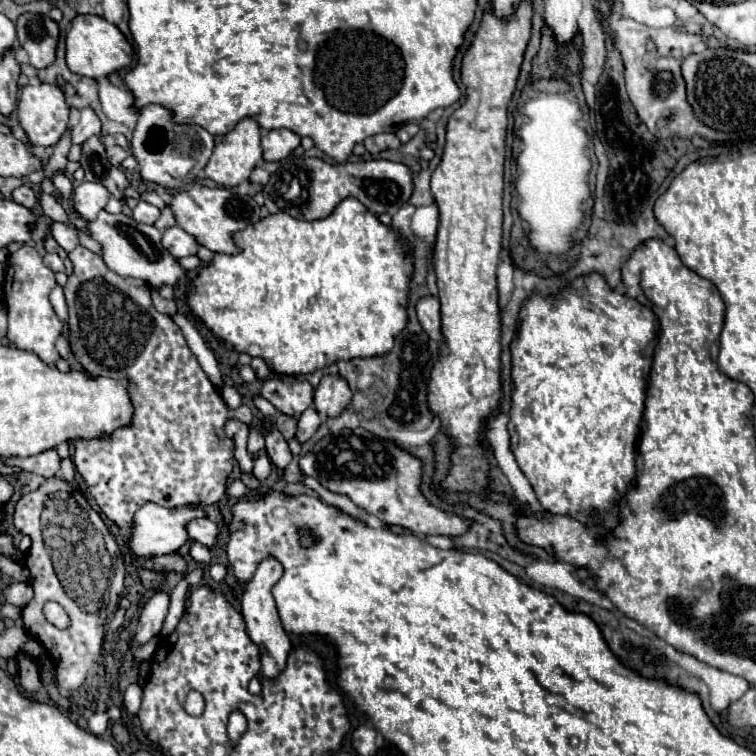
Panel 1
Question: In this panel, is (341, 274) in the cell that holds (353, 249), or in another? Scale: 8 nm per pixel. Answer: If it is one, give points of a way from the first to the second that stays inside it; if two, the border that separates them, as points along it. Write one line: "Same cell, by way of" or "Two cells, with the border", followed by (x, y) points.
Same cell, by way of (338, 259)

